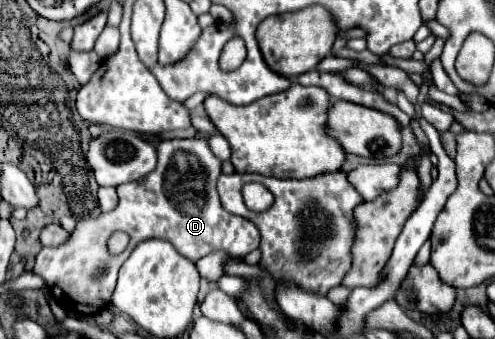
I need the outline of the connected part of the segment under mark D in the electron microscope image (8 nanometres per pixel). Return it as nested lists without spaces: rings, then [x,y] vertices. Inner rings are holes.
[[[172,138],[172,140],[160,142],[156,170],[152,170],[152,174],[144,176],[138,182],[122,184],[118,188],[118,206],[114,210],[104,212],[98,218],[78,220],[74,232],[68,236],[68,240],[64,244],[56,246],[56,248],[42,248],[40,254],[36,256],[36,266],[32,272],[38,274],[40,278],[44,278],[44,282],[50,286],[50,290],[60,306],[64,306],[70,312],[90,316],[90,314],[100,312],[110,302],[120,266],[130,256],[130,252],[136,248],[136,244],[140,244],[148,238],[160,238],[160,240],[170,242],[182,256],[186,256],[192,262],[200,260],[204,254],[210,254],[212,250],[228,250],[230,254],[240,254],[240,258],[244,258],[248,252],[258,248],[260,232],[250,220],[246,220],[242,216],[234,216],[222,208],[222,204],[218,200],[218,192],[216,192],[216,182],[218,182],[220,174],[222,174],[222,162],[212,154],[206,138]],[[118,230],[126,232],[130,236],[130,244],[122,254],[112,256],[108,252],[108,238]],[[102,268],[106,272],[104,272],[104,276],[98,278],[96,274]]]

